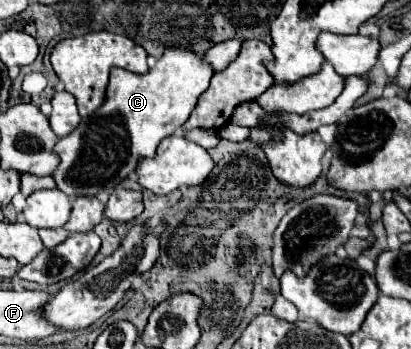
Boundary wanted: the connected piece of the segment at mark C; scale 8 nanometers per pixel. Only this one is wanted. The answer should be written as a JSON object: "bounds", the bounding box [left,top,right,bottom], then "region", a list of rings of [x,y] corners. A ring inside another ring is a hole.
{"bounds":[53,48,213,196],"region":[[[167,48],[145,74],[113,68],[105,104],[57,142],[57,154],[61,156],[61,164],[53,174],[57,188],[69,196],[95,196],[103,188],[115,188],[135,170],[139,158],[155,156],[157,144],[185,124],[211,76],[213,66],[185,48]]]}

